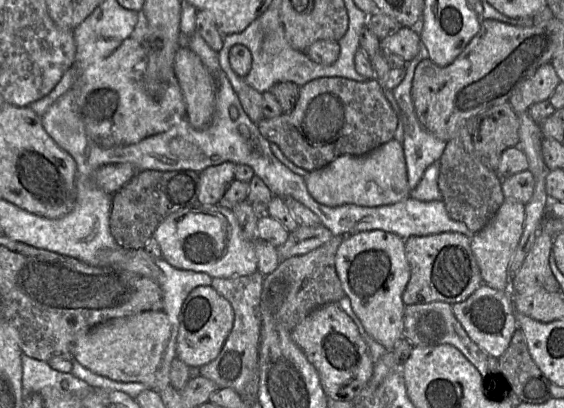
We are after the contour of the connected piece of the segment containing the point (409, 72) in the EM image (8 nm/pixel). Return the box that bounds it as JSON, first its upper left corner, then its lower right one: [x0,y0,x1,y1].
[391,42,446,190]

